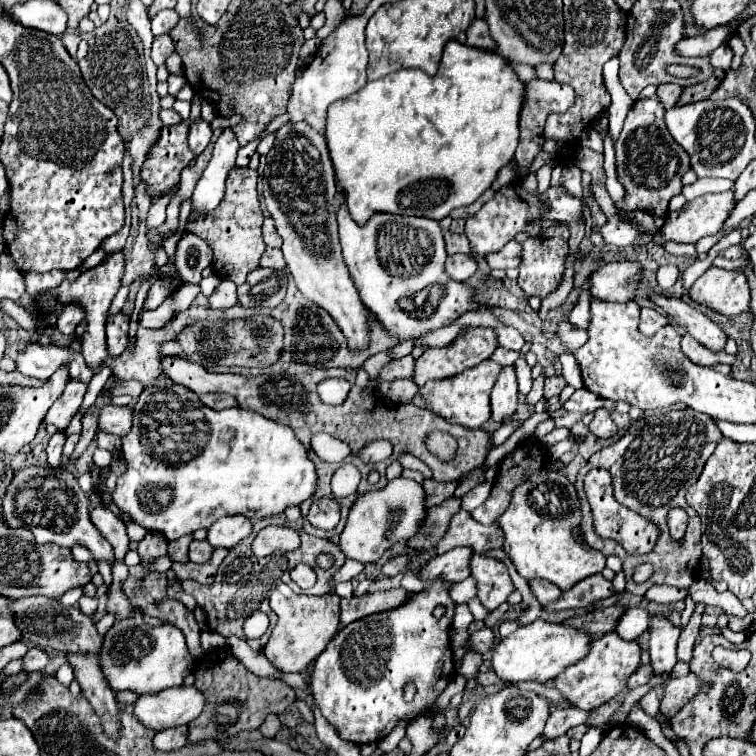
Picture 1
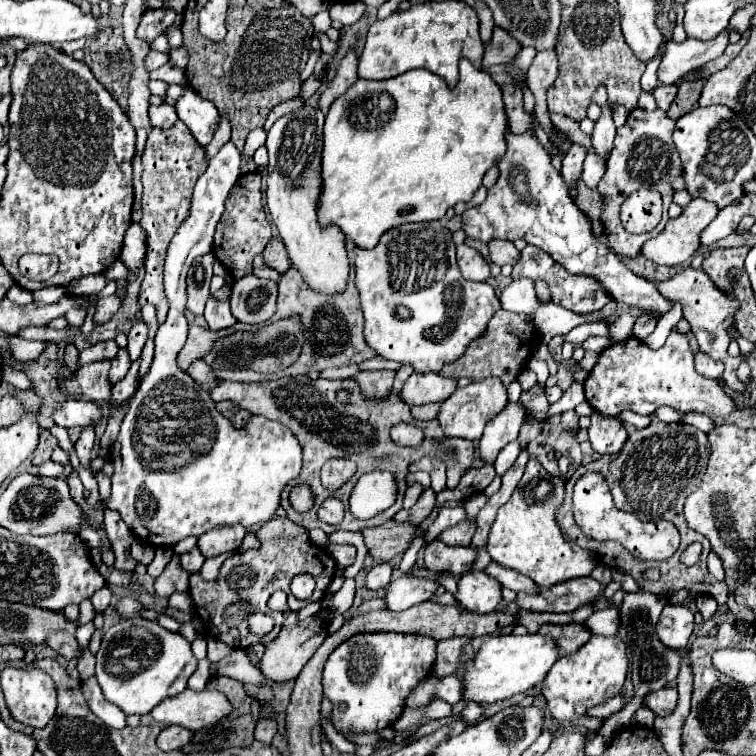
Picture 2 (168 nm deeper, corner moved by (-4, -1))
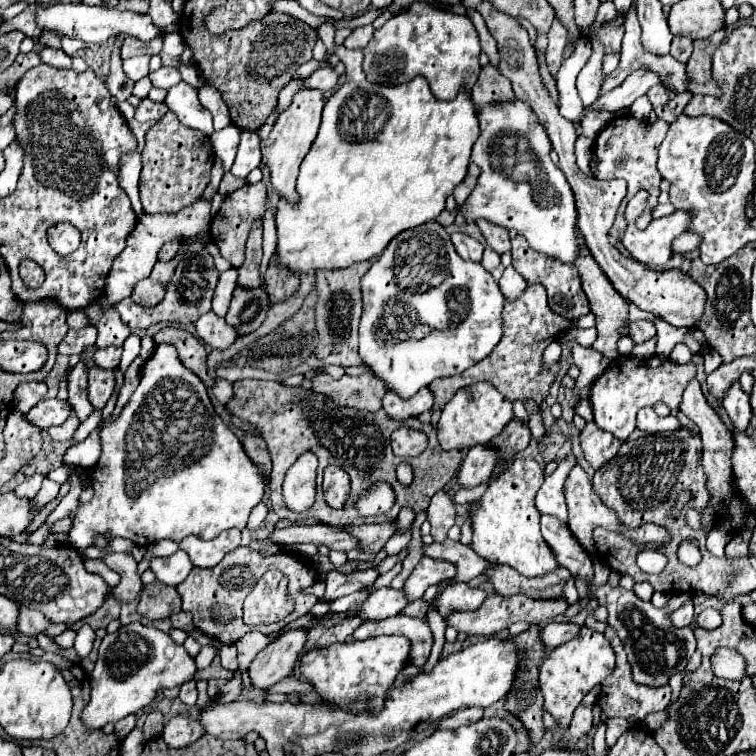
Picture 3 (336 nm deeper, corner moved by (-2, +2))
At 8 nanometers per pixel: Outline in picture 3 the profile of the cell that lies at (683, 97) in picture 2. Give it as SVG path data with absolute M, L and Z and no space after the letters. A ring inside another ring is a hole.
M678 93L678 95L674 95L664 107L656 107L654 111L656 111L656 115L658 115L660 119L664 119L666 123L674 123L674 121L682 115L682 111L684 111L684 107L688 105L690 97L692 97L692 93Z

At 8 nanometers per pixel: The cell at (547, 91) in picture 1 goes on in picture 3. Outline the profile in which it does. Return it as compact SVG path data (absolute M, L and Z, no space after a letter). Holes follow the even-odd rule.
M486 65L480 71L480 77L476 85L472 87L472 101L476 105L488 105L488 103L504 103L514 99L512 85L494 65Z

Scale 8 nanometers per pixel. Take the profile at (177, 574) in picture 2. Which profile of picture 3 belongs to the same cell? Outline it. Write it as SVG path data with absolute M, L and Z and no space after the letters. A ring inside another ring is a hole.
M160 581L146 585L138 607L136 607L140 617L146 617L150 621L158 621L158 619L168 619L174 613L180 611L180 597L178 591L174 587L162 585Z

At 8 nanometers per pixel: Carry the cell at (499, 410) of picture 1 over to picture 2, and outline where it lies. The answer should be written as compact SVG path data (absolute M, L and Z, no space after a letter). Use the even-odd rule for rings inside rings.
M508 402L506 408L494 416L480 438L480 454L484 462L494 462L498 452L510 442L518 438L520 426L524 422L524 406L520 402Z

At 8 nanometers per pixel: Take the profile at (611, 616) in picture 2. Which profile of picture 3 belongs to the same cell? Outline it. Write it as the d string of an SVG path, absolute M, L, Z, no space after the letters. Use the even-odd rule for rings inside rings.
M548 623L542 627L540 633L540 643L546 647L558 647L566 641L570 641L570 637L574 637L574 633L578 633L578 625L574 623Z

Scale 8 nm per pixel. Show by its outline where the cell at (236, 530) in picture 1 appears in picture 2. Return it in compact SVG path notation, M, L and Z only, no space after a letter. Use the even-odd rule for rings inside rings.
M242 524L216 526L216 528L212 528L200 536L198 546L200 546L200 552L206 558L210 558L210 556L226 554L226 552L238 548L244 536L246 536L246 528Z

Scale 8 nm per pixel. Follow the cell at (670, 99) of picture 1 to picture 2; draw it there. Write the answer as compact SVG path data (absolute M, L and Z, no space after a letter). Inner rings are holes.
M670 84L670 86L658 86L654 90L654 98L658 102L658 108L668 110L670 104L674 102L674 98L676 98L676 92L678 92L678 88L674 84Z

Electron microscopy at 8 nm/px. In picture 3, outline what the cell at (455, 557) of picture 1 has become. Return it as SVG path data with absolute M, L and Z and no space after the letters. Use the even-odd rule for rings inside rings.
M382 587L378 591L374 591L360 607L358 617L362 621L382 621L386 617L394 617L400 613L400 609L406 605L408 601L402 597L400 589L390 589L390 587Z

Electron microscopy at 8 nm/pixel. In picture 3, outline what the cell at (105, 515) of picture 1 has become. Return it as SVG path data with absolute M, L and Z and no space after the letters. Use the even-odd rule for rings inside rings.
M176 551L174 555L164 557L164 559L154 557L150 563L150 569L154 571L158 581L162 581L164 585L176 587L178 583L182 583L188 577L188 573L192 571L192 565L190 565L190 559L186 557L186 553Z

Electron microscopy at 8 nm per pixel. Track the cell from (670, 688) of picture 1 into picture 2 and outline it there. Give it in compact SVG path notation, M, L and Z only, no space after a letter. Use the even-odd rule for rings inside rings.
M662 688L652 694L646 694L646 704L656 716L668 716L674 712L678 700L678 690L676 688Z

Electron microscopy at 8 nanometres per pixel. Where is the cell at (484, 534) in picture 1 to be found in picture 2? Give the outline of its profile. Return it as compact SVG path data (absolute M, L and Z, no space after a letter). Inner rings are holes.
M434 538L426 544L424 550L424 566L432 572L448 570L456 576L468 572L476 562L478 550L472 546L450 546L444 544L440 538Z

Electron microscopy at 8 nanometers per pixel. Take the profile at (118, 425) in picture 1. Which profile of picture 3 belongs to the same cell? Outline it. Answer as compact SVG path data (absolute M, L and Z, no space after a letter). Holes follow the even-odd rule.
M42 399L28 411L28 421L36 425L40 431L46 431L52 425L62 425L70 415L68 401L60 399Z

